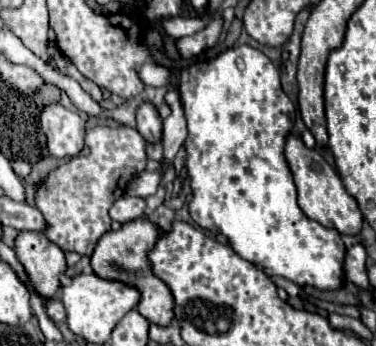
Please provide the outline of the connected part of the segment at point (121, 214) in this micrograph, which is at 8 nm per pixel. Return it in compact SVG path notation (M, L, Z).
M124 195L120 197L112 209L110 209L110 217L118 223L128 223L132 219L138 219L144 215L146 209L146 201L142 197L132 197L132 195Z

